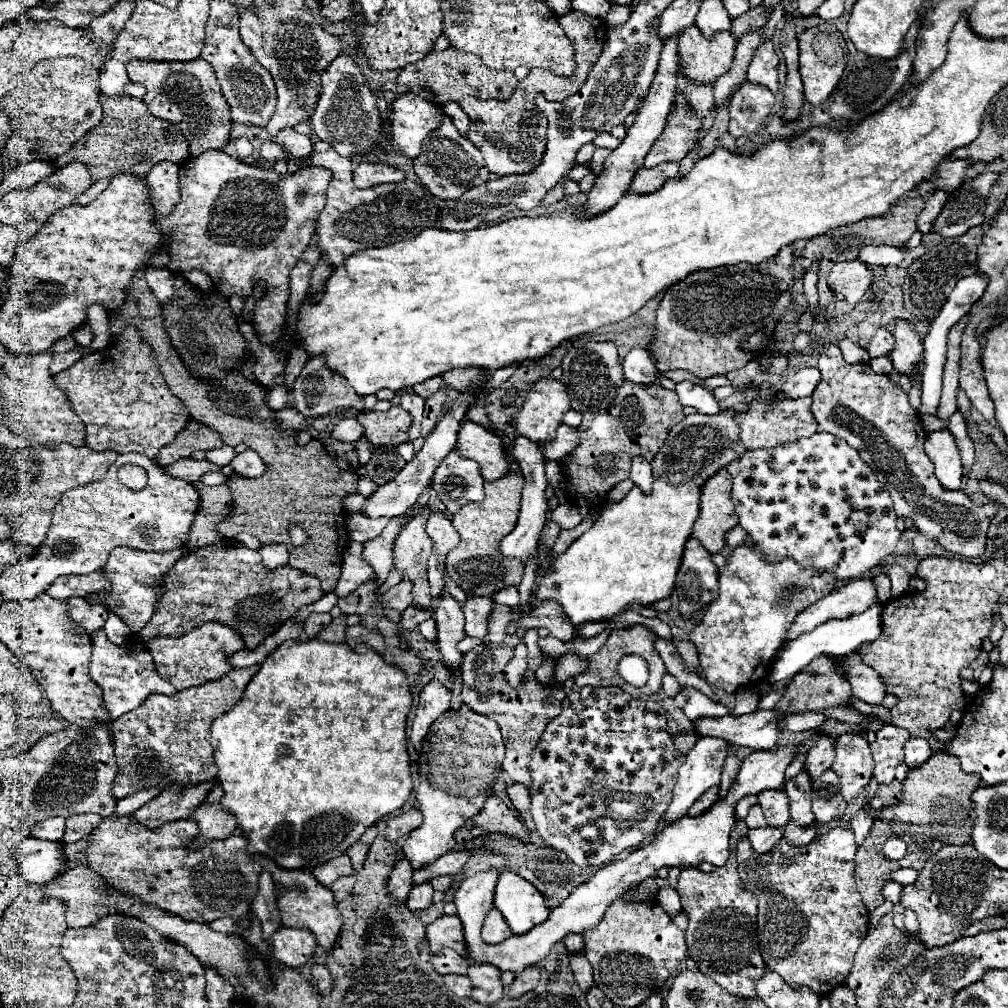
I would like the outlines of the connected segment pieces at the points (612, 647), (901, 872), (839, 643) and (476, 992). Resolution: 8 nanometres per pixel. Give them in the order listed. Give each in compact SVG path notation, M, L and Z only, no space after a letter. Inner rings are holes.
M636 624L636 626L632 626L632 628L626 628L626 630L614 630L614 632L608 636L606 644L590 658L590 670L584 672L584 674L580 674L580 676L576 676L576 684L574 684L572 690L580 690L582 686L588 686L588 684L590 684L590 686L622 686L622 688L624 688L630 696L634 696L634 698L642 698L642 696L656 694L656 692L662 688L662 678L664 678L664 674L666 674L666 666L664 666L660 654L656 652L656 648L654 648L654 642L656 642L656 634L654 634L652 630L648 630L646 626L640 626L640 624ZM626 654L638 654L638 656L642 656L642 658L648 662L648 670L650 670L648 686L636 688L636 686L630 686L630 684L626 684L626 682L622 680L622 676L618 674L618 664L620 664L620 660L622 660Z
M898 868L898 870L894 870L894 872L892 872L892 880L894 880L894 882L898 882L898 884L902 884L902 886L912 884L912 882L916 880L917 876L918 872L916 870L912 870L912 868Z
M874 604L872 608L868 608L866 612L858 614L858 616L850 616L850 618L834 618L826 624L820 624L818 628L814 628L814 632L806 632L806 636L800 636L798 640L790 640L786 642L774 662L772 662L772 670L770 670L770 682L788 682L790 678L794 678L798 672L802 672L816 656L830 656L830 658L838 658L838 656L846 656L856 652L856 648L860 648L862 644L874 642L880 632L882 632L882 604Z
M472 964L466 974L472 980L472 998L480 1004L494 1004L504 996L500 970L492 964Z

